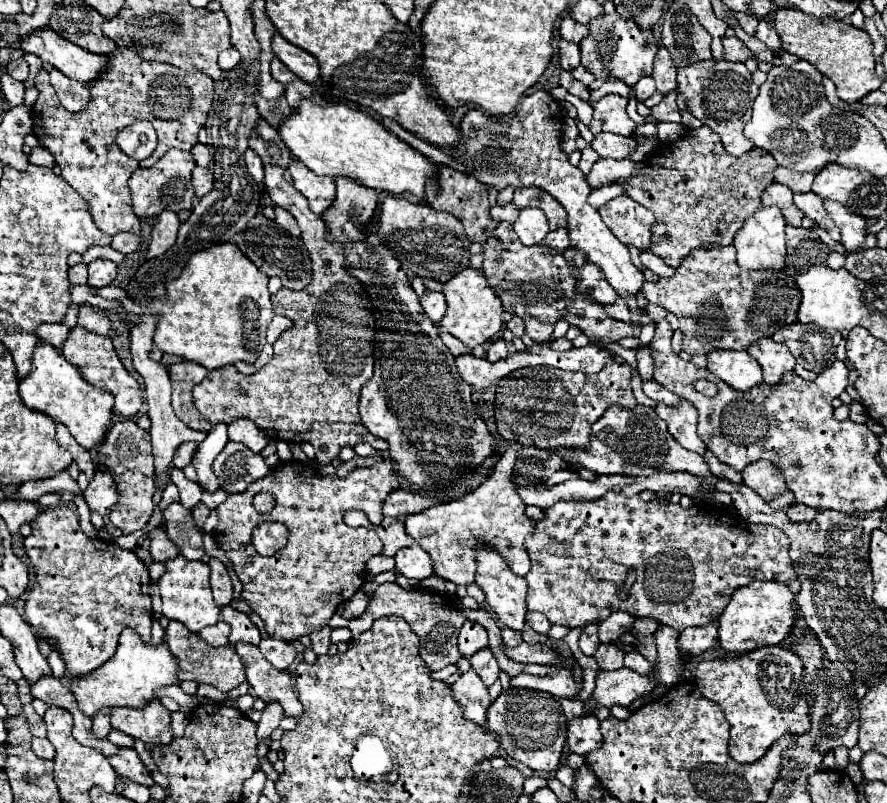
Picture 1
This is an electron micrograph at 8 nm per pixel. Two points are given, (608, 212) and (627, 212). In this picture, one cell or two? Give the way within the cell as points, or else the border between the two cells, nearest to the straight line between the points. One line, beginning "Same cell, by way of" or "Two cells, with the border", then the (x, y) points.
Same cell, by way of (621, 222)

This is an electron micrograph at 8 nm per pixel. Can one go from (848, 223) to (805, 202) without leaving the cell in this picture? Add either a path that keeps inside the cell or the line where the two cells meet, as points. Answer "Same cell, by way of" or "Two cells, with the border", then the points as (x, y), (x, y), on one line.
Two cells, with the border (825, 201), (824, 206), (826, 207), (826, 212), (828, 212), (830, 218), (834, 220), (835, 225), (839, 228), (839, 233), (841, 234), (841, 241)

